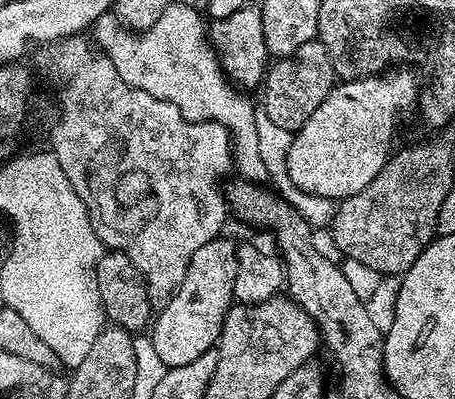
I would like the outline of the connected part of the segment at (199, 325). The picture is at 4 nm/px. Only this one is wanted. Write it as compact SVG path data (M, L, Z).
M220 237L193 253L193 261L189 261L189 269L185 269L185 281L181 281L174 295L162 304L163 312L154 316L149 327L153 347L166 368L189 365L218 344L223 322L235 299L238 252L237 243Z

